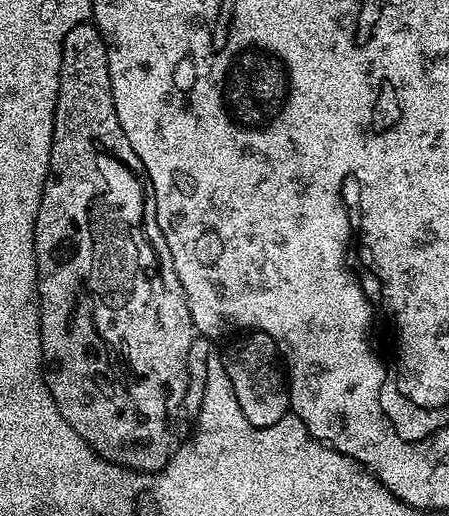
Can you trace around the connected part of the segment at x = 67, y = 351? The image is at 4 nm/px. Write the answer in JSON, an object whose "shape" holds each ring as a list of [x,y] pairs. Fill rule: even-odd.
{"shape":[[[76,22],[63,36],[63,57],[61,58],[61,74],[59,75],[59,93],[55,107],[55,125],[53,126],[53,142],[47,181],[41,194],[41,206],[35,219],[35,261],[39,275],[39,329],[41,330],[41,350],[43,351],[43,370],[47,385],[53,394],[53,402],[57,402],[57,410],[61,410],[61,418],[85,438],[100,456],[106,460],[121,464],[137,472],[153,472],[164,468],[171,457],[171,415],[183,404],[183,395],[187,392],[187,355],[191,352],[191,339],[196,339],[195,327],[191,325],[189,306],[185,298],[185,290],[181,286],[181,278],[177,278],[177,270],[173,266],[173,254],[169,254],[169,242],[165,242],[165,234],[161,234],[161,226],[157,226],[157,206],[153,186],[147,177],[141,158],[137,158],[133,146],[129,146],[129,138],[125,138],[125,130],[121,130],[121,122],[117,122],[117,110],[113,102],[113,90],[109,78],[109,58],[107,47],[99,29],[91,22]]]}

